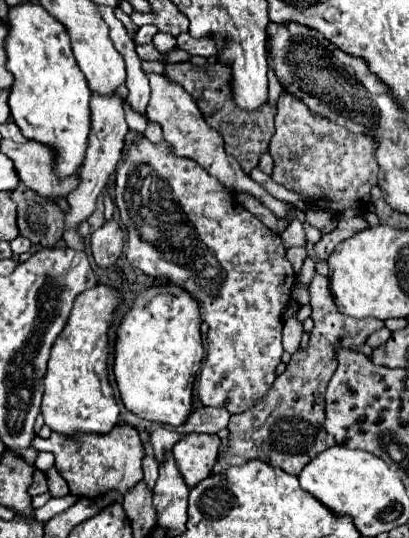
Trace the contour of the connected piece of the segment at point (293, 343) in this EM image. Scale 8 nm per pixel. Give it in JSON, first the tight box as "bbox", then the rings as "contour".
{"bbox":[282,315,302,353],"contour":[[[296,315],[284,321],[284,331],[282,331],[282,345],[288,353],[294,353],[300,347],[300,337],[302,337],[302,323],[298,321]]]}

